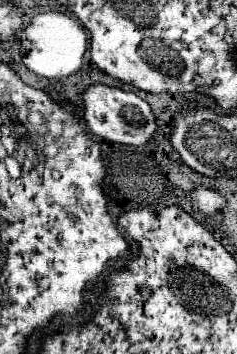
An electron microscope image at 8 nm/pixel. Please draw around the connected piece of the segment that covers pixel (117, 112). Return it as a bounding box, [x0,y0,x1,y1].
[83,85,157,145]

